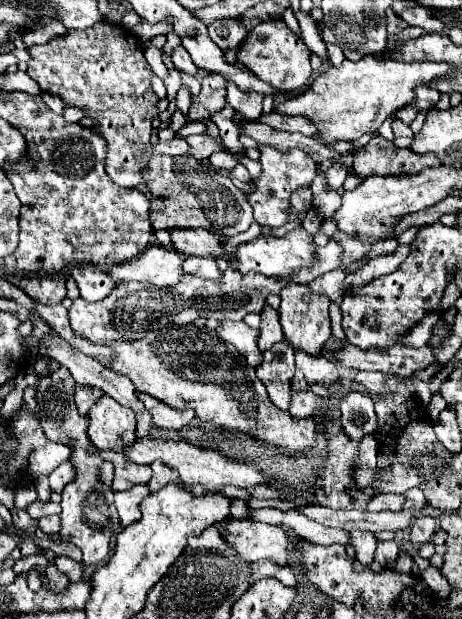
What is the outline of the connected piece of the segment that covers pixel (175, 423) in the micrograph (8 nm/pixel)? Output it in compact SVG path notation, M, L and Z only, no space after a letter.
M138 393L138 399L152 413L152 421L154 421L156 427L162 427L162 429L180 429L180 427L184 427L186 423L190 423L194 419L194 411L174 411L174 409L166 407L166 403L154 399L152 395Z

